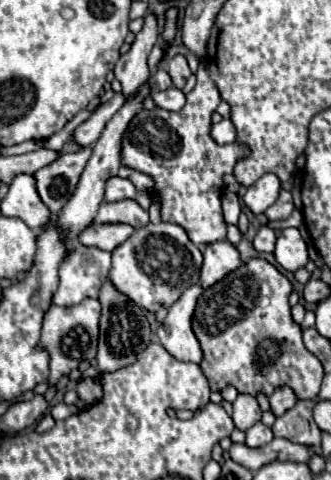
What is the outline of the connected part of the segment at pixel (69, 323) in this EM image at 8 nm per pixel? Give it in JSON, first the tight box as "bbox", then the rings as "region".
{"bbox":[41,299,101,387],"region":[[[83,299],[71,307],[53,305],[47,315],[43,317],[41,329],[41,343],[47,347],[51,355],[51,373],[49,373],[49,387],[55,387],[63,375],[69,375],[81,363],[95,359],[97,353],[97,333],[99,333],[99,315],[101,307],[97,299]]]}

